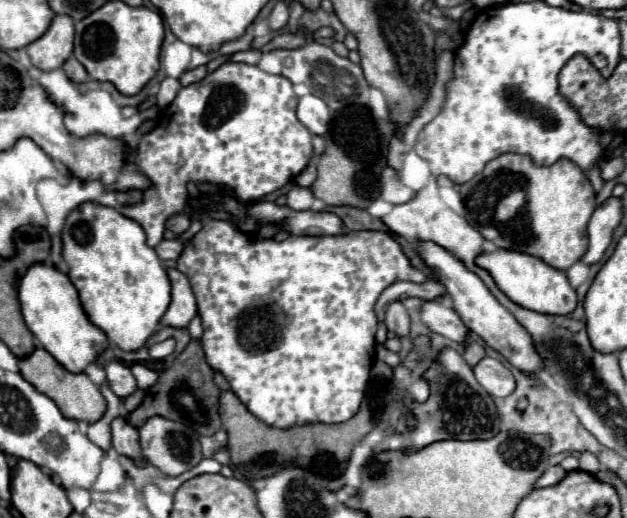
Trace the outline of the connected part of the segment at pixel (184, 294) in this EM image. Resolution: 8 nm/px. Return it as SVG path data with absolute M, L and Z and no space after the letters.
M176 268L168 270L168 278L172 284L172 300L168 310L160 318L160 324L172 326L172 328L188 328L190 320L196 316L196 300L194 300L190 282Z

